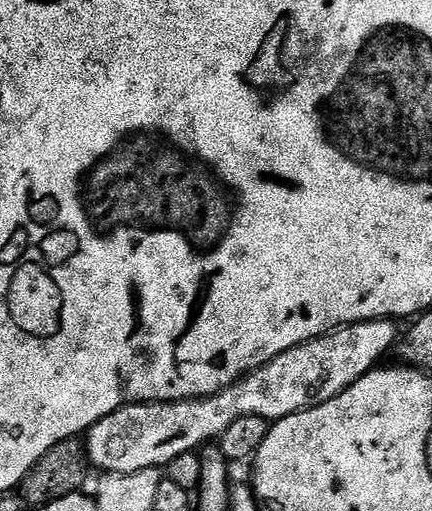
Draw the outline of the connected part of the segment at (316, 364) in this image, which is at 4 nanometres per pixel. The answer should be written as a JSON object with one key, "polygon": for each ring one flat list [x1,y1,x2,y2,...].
{"polygon":[[376,318,375,320,367,320,366,322,356,322,350,326,340,326,338,330,332,330,330,334,319,336,310,342,299,344,295,348,287,348,287,352,283,352,279,356,275,356,275,360,271,360,267,364,263,364,258,370,252,370,245,377,239,379,235,385,229,386,225,390,221,390,218,394,212,394,210,398,202,398,200,400,183,400,182,402,134,402,121,406,115,412,111,412,111,416,103,416,103,420,99,420,94,426,84,435,83,441,85,444,85,453,89,455,89,461,94,467,98,466,98,471,107,474,130,474,131,472,139,472,140,470,156,470,165,468,168,462,173,462,176,458,181,458,184,454,189,454,192,450,200,451,206,444,212,440,220,439,223,432,227,432,227,428,231,428,231,424,235,424,235,420,243,420,243,416,259,416,260,418,268,418,276,420,286,418,295,412,303,412,309,410,313,406,319,404,327,404,327,400,331,400,335,396,339,396,347,388,351,388,351,384,355,384,364,374,368,374,370,370,378,365,377,362,389,349,396,347,399,342,398,323,388,318]]}

